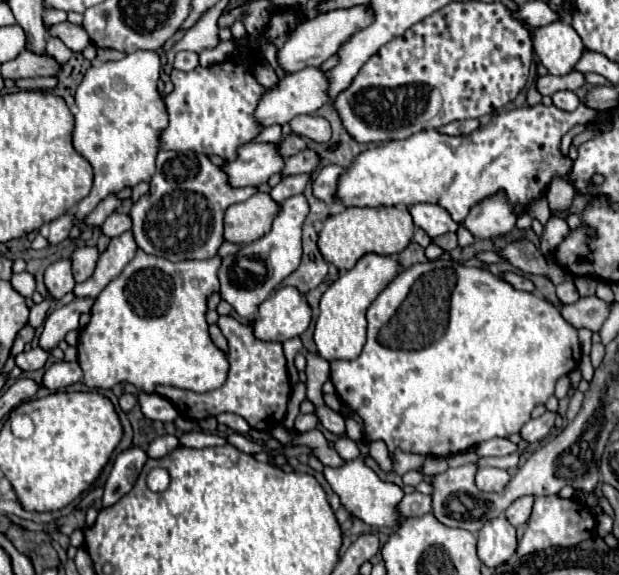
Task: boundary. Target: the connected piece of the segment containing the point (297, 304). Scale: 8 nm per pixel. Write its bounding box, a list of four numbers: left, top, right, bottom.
[253,287,311,341]

